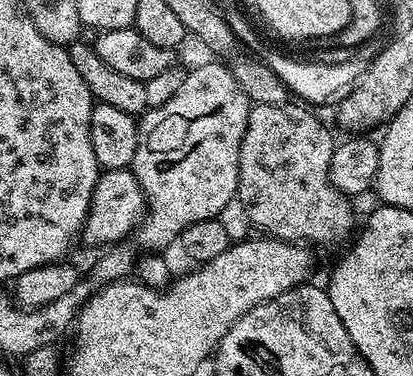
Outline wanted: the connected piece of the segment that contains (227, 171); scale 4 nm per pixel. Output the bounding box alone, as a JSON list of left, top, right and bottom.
[130,59,248,251]

